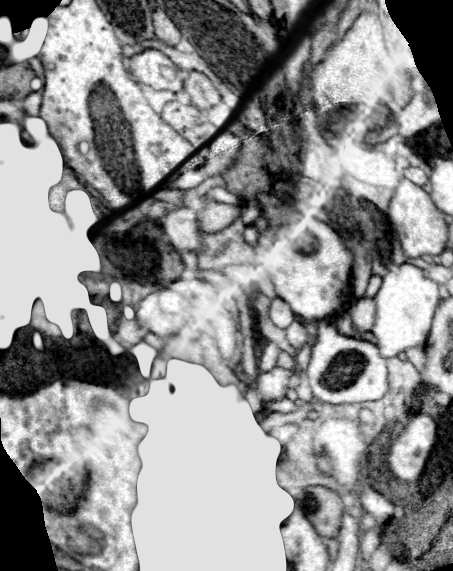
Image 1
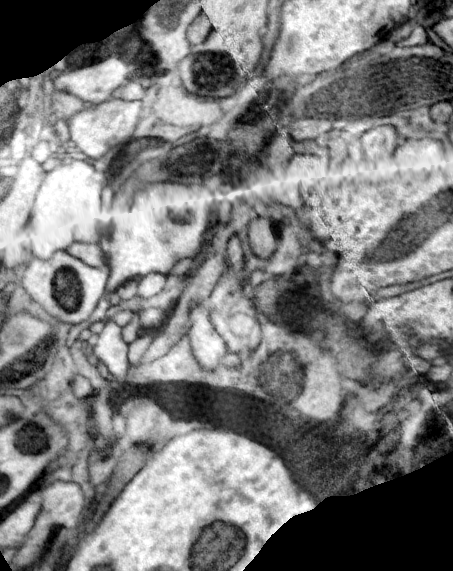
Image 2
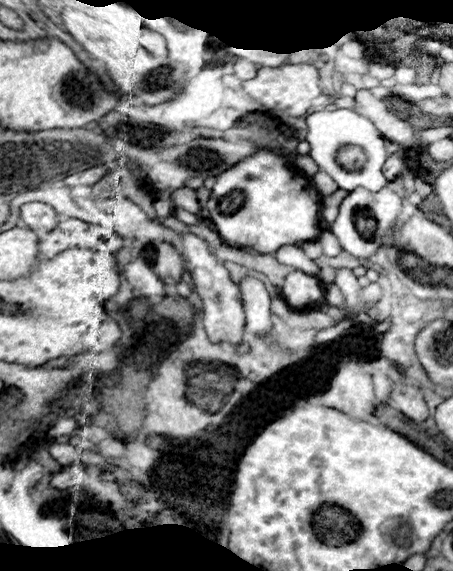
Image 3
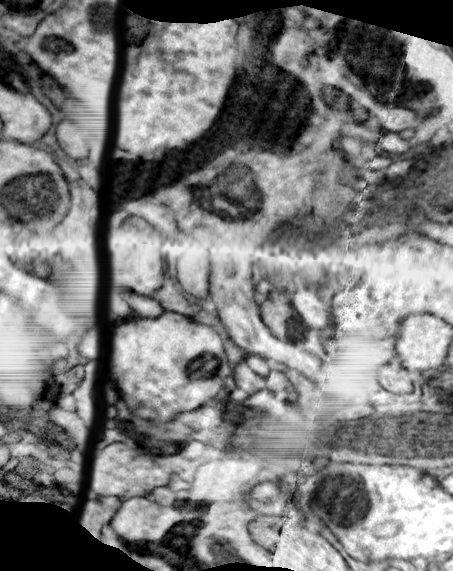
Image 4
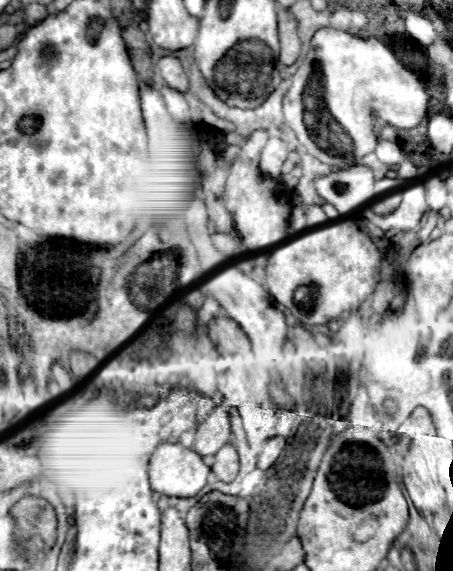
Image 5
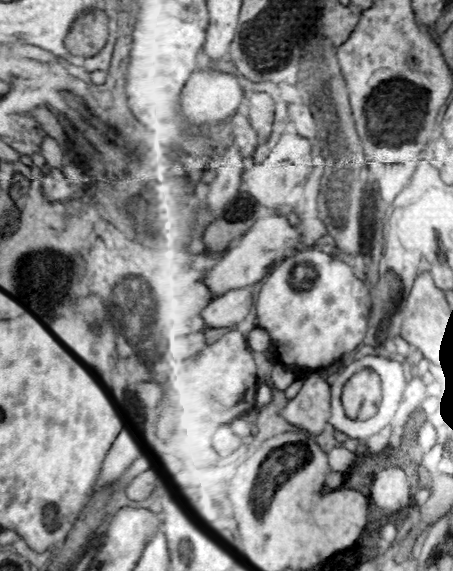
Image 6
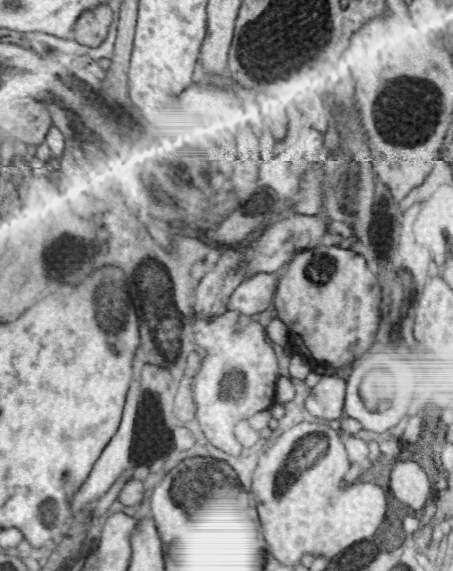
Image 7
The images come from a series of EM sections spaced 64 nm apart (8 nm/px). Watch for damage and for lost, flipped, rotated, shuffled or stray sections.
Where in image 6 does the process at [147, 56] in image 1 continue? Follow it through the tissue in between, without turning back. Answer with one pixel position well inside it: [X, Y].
[209, 97]

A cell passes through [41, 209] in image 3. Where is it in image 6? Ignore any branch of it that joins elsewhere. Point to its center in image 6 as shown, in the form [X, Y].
[262, 109]

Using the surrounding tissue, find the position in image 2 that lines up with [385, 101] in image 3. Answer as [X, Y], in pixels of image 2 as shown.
[12, 181]

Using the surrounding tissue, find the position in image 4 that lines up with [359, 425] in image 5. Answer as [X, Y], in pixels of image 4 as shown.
[296, 481]

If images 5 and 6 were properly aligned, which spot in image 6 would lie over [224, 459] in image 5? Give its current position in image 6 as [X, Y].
[258, 109]

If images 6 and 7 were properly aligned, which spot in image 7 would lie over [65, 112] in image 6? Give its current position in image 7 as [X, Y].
[68, 98]

